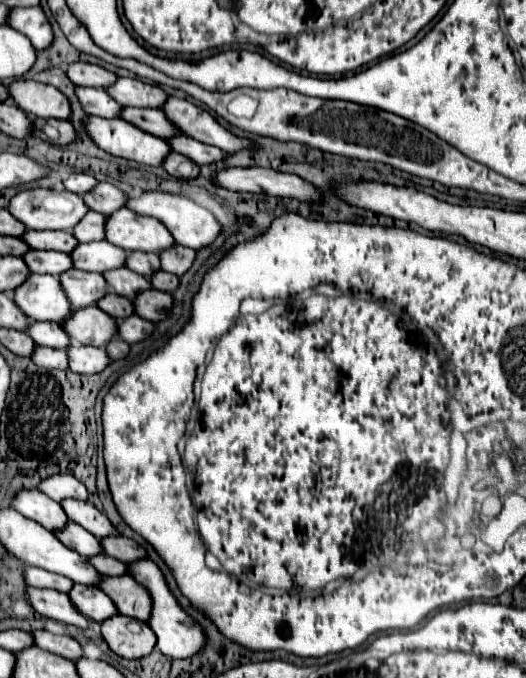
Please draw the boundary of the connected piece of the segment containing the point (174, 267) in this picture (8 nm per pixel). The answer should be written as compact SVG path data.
M173 246L169 250L159 252L161 262L163 262L163 270L171 272L171 274L177 274L177 276L183 276L191 268L191 264L195 260L195 254L197 254L195 250L185 248L185 246Z

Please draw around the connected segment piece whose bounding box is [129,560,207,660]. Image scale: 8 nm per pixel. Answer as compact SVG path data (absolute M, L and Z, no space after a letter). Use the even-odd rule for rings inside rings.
M139 560L139 562L129 564L129 572L139 584L143 584L149 590L149 594L153 598L153 612L151 612L151 618L147 624L157 634L157 650L161 650L171 660L181 660L181 658L189 658L191 654L199 654L199 650L203 650L203 646L207 646L207 636L205 636L203 628L181 608L181 604L169 590L161 568L151 560Z

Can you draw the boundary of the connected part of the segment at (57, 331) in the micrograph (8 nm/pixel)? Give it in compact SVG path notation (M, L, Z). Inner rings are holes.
M31 322L27 332L39 346L61 350L67 350L71 346L71 338L67 338L67 332L55 322Z

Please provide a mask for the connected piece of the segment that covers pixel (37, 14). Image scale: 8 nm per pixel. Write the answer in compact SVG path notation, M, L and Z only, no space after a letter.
M39 6L37 8L13 8L7 24L15 28L17 32L23 32L37 50L45 50L45 46L51 44L53 28L45 12Z

